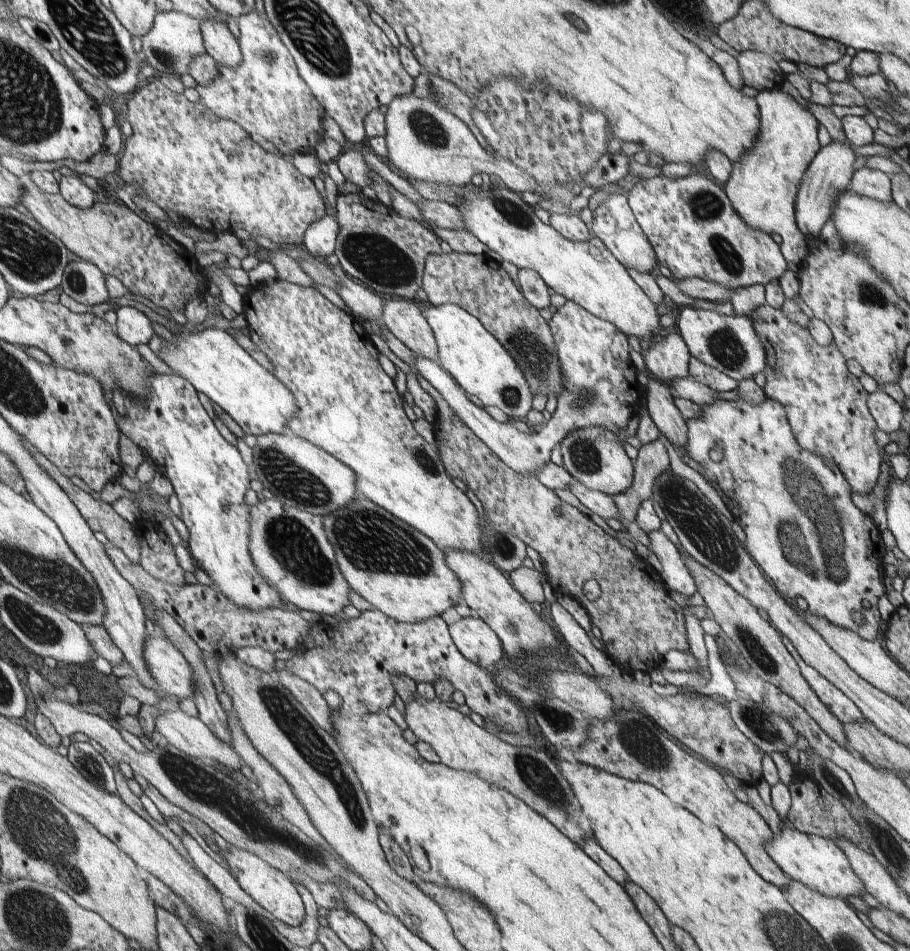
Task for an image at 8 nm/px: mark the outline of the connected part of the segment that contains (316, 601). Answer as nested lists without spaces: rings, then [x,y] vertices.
[[[276,497],[251,506],[253,508],[250,552],[258,572],[276,587],[284,602],[316,614],[335,616],[350,603],[352,586],[337,561],[322,520],[312,513],[292,508]]]

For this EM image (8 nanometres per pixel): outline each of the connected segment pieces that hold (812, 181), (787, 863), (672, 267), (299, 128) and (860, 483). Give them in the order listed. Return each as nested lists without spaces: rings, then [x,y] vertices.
[[[831,141],[827,146],[820,147],[810,166],[804,171],[794,208],[796,224],[806,238],[820,237],[820,230],[831,218],[837,196],[848,190],[852,175],[855,173],[854,162],[857,158],[855,151],[856,148],[850,142]]]
[[[785,822],[785,824],[782,825],[782,834],[780,834],[780,836],[774,835],[774,838],[765,848],[776,863],[781,865],[781,868],[788,877],[794,881],[805,884],[808,888],[822,893],[824,896],[844,899],[849,903],[847,898],[850,898],[850,896],[859,896],[862,898],[864,893],[868,893],[867,888],[863,886],[862,879],[859,879],[859,876],[854,872],[847,856],[841,851],[841,848],[834,839],[798,832],[798,830]]]
[[[693,171],[688,176],[672,180],[664,175],[640,179],[627,196],[631,211],[654,249],[658,264],[666,266],[679,281],[698,277],[737,290],[752,285],[777,281],[788,270],[780,247],[768,233],[758,231],[736,210],[728,193],[707,173]]]
[[[256,10],[236,18],[238,28],[240,30],[241,53],[243,56],[242,64],[232,68],[218,65],[219,70],[217,78],[209,85],[200,85],[196,90],[201,96],[201,101],[216,116],[223,119],[230,119],[241,125],[246,132],[250,134],[260,134],[260,138],[272,142],[279,150],[280,155],[292,154],[298,148],[316,148],[316,144],[322,140],[324,130],[322,130],[322,120],[320,114],[324,116],[323,106],[317,97],[312,96],[312,89],[309,84],[300,76],[297,64],[290,54],[290,51],[284,46],[280,40],[276,28],[272,22],[268,20],[268,16],[264,13],[260,16]]]
[[[767,302],[756,307],[755,313],[748,318],[752,320],[765,349],[766,364],[763,372],[766,384],[763,389],[768,399],[780,402],[786,409],[787,419],[797,443],[804,450],[838,465],[852,492],[865,495],[874,490],[880,476],[880,464],[884,461],[881,448],[874,437],[877,424],[867,405],[869,393],[860,379],[846,367],[845,356],[834,342],[827,346],[818,344],[810,335],[807,326],[801,327],[798,323],[793,323],[781,308],[772,308]]]

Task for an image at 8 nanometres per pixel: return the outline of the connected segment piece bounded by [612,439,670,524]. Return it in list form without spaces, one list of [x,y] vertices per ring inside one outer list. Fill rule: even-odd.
[[[659,439],[640,447],[636,462],[632,464],[633,483],[628,491],[612,497],[621,514],[618,520],[626,518],[627,524],[636,520],[638,507],[652,496],[654,479],[670,470],[669,458],[666,446]]]

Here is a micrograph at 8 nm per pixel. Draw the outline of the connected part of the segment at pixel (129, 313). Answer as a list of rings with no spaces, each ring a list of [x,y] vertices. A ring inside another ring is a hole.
[[[121,307],[116,311],[118,332],[129,345],[149,344],[155,335],[152,321],[135,307]]]

